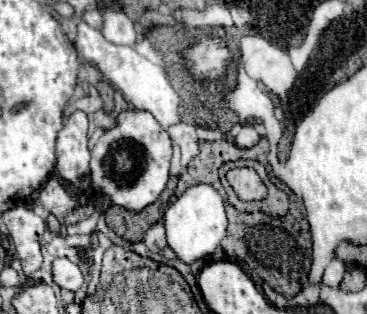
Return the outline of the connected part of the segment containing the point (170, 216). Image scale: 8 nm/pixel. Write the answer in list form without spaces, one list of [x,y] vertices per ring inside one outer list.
[[[210,184],[190,186],[176,202],[168,206],[168,210],[164,212],[164,224],[170,248],[176,252],[180,260],[190,264],[202,256],[212,254],[220,246],[220,240],[226,236],[224,200],[218,194],[218,190]]]

